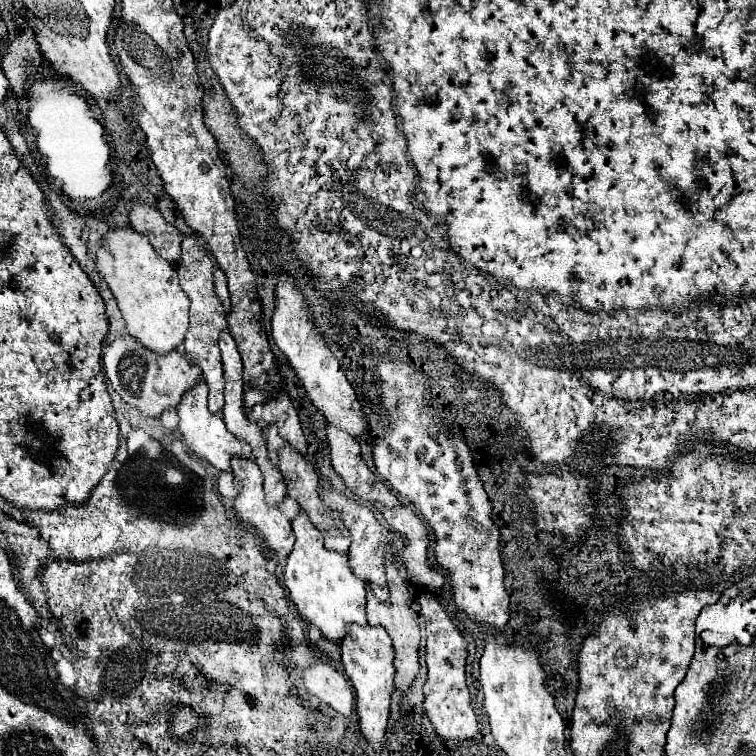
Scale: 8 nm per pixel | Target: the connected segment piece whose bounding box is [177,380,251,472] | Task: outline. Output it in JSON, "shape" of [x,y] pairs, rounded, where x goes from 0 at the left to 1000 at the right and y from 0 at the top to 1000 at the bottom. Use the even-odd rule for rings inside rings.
{"shape":[[[261,505],[261,511],[255,511],[255,516],[245,519],[245,526],[239,526],[237,537],[234,537],[234,548],[237,548],[237,569],[245,579],[245,585],[250,587],[250,593],[271,606],[276,614],[282,614],[284,619],[295,622],[295,624],[306,624],[303,608],[308,603],[319,603],[319,606],[329,606],[332,595],[327,585],[319,585],[313,577],[303,574],[292,548],[279,548],[274,540],[274,526],[271,526],[271,505]]]}

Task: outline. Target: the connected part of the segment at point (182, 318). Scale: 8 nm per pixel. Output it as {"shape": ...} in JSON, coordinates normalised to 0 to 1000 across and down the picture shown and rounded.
{"shape":[[[147,302],[128,328],[128,357],[149,386],[168,439],[205,468],[231,463],[250,431],[250,394],[234,373],[229,349],[213,341],[189,310],[176,302]]]}

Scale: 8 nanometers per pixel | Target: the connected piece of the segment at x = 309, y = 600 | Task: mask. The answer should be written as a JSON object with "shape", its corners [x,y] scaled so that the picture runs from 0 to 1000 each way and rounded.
{"shape":[[[396,675],[388,685],[390,722],[380,735],[380,749],[374,757],[374,772],[382,780],[382,791],[393,802],[396,812],[417,825],[427,841],[440,849],[451,849],[459,839],[462,825],[485,825],[483,817],[483,770],[472,765],[462,749],[459,733],[433,728],[427,722],[425,704],[409,690],[409,683]]]}

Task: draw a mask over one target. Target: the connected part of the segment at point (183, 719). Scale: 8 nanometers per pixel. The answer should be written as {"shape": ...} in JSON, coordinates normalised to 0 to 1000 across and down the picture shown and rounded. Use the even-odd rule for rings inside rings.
{"shape":[[[237,937],[226,950],[226,971],[231,976],[245,976],[263,960],[263,955],[263,947],[253,942],[253,937]]]}

